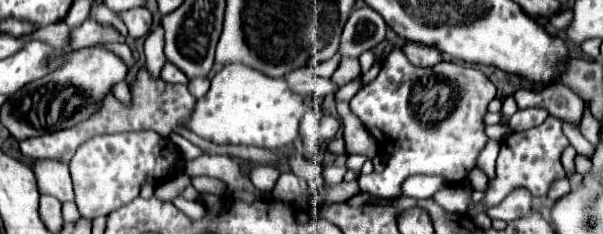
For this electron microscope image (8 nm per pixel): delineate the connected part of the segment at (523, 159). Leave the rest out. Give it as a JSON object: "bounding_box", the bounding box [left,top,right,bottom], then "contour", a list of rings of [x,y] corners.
{"bounding_box":[482,117,570,207],"contour":[[[548,117],[546,123],[528,131],[518,131],[512,137],[504,139],[500,155],[496,159],[496,179],[488,183],[488,191],[482,203],[486,203],[486,207],[494,207],[516,187],[526,187],[534,197],[546,195],[554,181],[566,179],[566,171],[562,167],[560,157],[568,145],[570,141],[564,135],[562,123],[556,117]]]}

